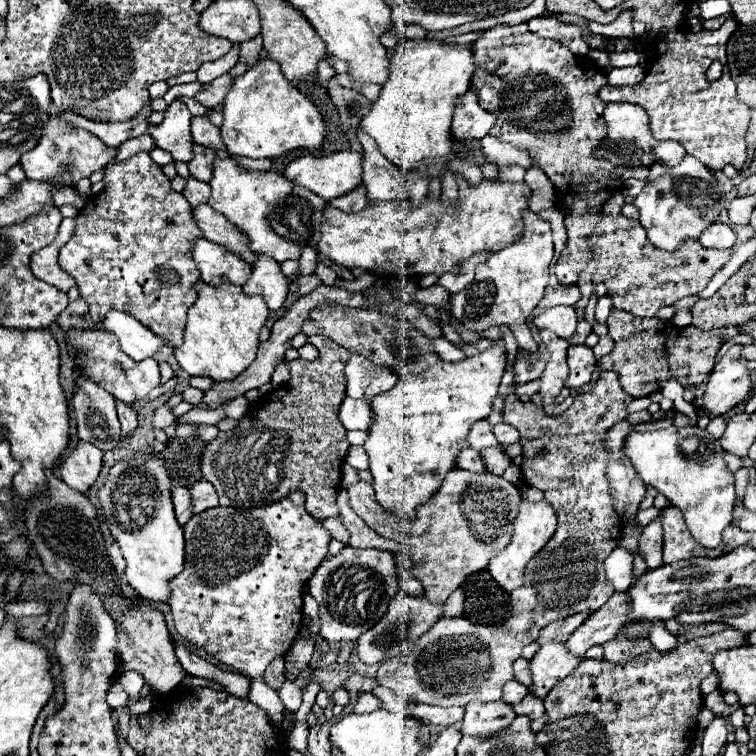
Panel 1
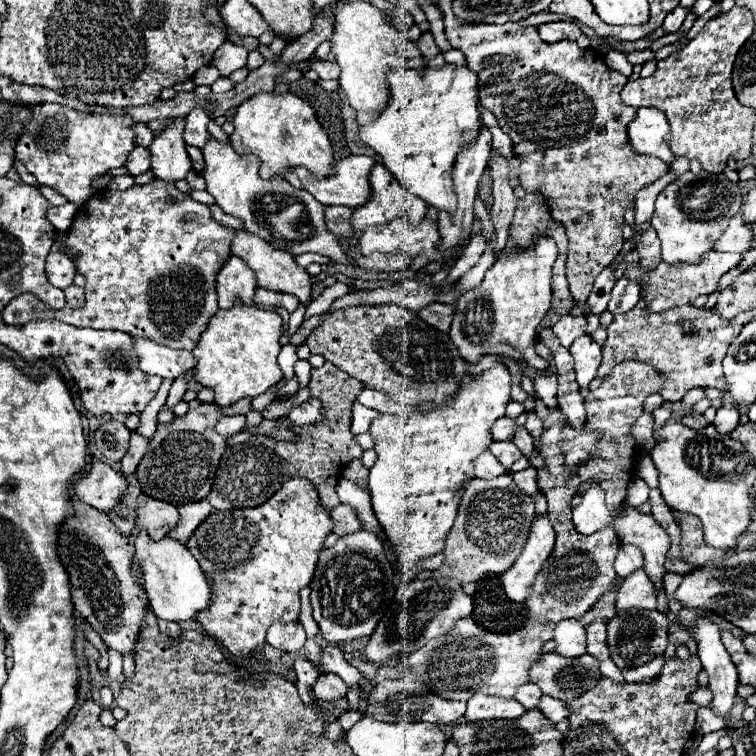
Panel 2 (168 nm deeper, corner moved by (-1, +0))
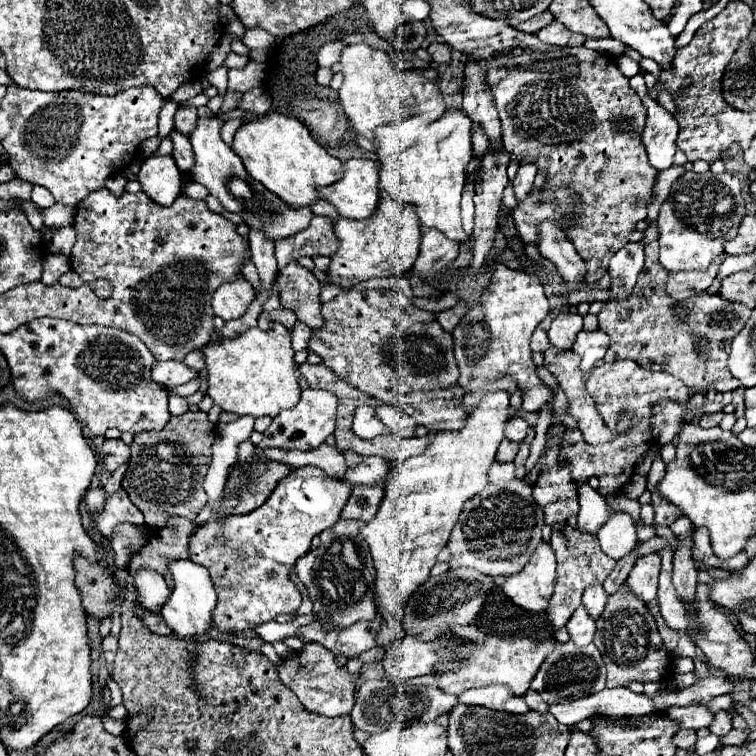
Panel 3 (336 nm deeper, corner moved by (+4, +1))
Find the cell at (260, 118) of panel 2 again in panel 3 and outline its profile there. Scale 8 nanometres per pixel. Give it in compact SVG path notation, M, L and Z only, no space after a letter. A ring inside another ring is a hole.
M268 113L244 123L234 135L232 149L242 159L248 175L290 207L310 207L318 201L320 187L336 183L344 175L342 161L328 155L326 149L312 139L302 121L282 113Z

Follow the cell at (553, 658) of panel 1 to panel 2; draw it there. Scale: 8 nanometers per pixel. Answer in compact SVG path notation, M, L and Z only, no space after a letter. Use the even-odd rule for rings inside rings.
M563 620L555 626L555 636L553 636L555 646L555 654L563 656L563 658L579 658L583 656L587 650L587 642L585 642L585 628L577 622L577 620Z

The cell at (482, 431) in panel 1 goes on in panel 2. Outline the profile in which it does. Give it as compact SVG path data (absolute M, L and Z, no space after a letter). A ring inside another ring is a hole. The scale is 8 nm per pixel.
M507 416L499 418L493 426L491 426L491 434L493 434L493 440L511 440L513 438L513 432L515 432L515 422Z

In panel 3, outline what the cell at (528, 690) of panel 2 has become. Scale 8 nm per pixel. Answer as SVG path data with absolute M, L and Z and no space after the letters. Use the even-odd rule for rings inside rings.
M528 691L528 693L524 695L524 699L526 699L526 703L530 705L530 709L540 711L540 713L548 713L548 703L544 703L544 701L542 701L542 697L540 697L538 693Z

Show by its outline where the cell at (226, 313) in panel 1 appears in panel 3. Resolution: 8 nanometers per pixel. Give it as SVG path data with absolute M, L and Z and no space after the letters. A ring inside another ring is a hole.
M274 323L270 331L260 331L258 327L242 333L236 339L224 339L214 345L202 347L206 355L206 369L208 369L208 395L214 399L214 405L222 407L222 411L230 411L236 415L250 415L250 417L276 417L280 411L290 409L300 399L300 385L296 375L296 363L294 363L294 349L290 331Z

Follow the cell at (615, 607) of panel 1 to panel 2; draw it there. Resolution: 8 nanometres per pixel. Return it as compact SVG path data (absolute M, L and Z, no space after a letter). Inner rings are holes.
M637 570L635 574L627 576L619 588L617 600L615 600L615 612L627 612L631 608L647 608L655 610L655 590L653 582L647 578L643 570Z

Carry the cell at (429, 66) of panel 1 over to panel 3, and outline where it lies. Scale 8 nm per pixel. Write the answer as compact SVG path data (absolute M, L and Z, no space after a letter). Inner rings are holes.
M446 111L442 119L428 123L424 117L410 117L402 123L390 123L382 125L374 133L374 143L378 147L378 159L380 159L380 191L386 191L392 199L398 203L408 203L416 209L420 227L424 229L438 229L448 239L456 243L468 243L470 237L462 229L462 217L460 217L460 197L466 183L466 165L470 161L470 149L472 149L472 121L462 111Z

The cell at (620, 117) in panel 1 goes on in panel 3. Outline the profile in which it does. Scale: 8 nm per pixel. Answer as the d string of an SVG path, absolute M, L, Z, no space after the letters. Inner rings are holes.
M641 72L630 78L629 83L648 109L642 141L646 145L650 165L658 171L664 171L672 167L672 161L674 161L678 121L674 119L674 115L670 115L664 107L660 107L654 99L648 97L647 86Z

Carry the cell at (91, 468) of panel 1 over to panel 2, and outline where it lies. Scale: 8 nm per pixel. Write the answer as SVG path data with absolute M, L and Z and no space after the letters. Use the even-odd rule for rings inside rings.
M97 458L91 460L87 472L83 472L73 484L75 496L79 500L107 514L111 514L125 488L127 480L119 472L115 472L109 464Z

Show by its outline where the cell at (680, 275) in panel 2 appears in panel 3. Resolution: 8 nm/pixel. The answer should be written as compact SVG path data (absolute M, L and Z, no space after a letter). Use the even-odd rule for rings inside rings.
M722 255L714 259L714 263L708 267L708 271L678 271L670 273L670 281L666 285L666 293L674 299L688 299L700 291L706 291L722 263Z

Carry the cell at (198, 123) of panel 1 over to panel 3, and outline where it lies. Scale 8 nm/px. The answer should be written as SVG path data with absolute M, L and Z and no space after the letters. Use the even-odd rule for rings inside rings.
M178 107L176 115L174 115L174 129L188 135L194 131L196 127L196 121L198 121L198 115L196 115L196 107Z

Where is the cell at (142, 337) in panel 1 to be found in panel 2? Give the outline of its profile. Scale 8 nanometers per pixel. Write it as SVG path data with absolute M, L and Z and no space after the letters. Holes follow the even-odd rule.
M133 338L133 350L139 358L139 368L145 374L157 374L161 378L175 380L183 372L195 368L195 358L189 350L173 350L161 344L155 344L155 340L147 338Z

